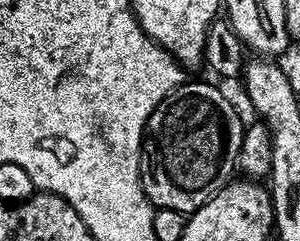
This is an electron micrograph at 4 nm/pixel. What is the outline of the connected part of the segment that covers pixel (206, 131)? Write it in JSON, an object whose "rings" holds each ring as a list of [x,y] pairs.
{"rings":[[[190,82],[180,84],[158,104],[147,120],[147,127],[143,134],[143,148],[139,151],[139,181],[143,183],[143,193],[147,196],[147,199],[151,201],[155,208],[168,208],[188,214],[195,212],[205,202],[209,202],[236,175],[244,127],[245,120],[239,117],[238,110],[231,105],[230,98],[221,89],[214,88],[211,84],[190,84]]]}

